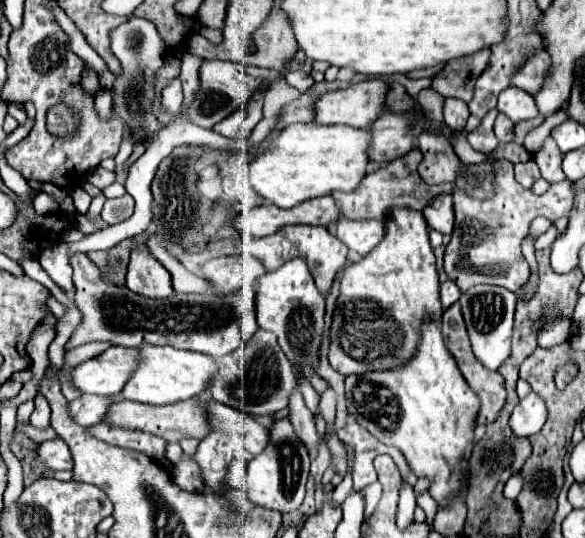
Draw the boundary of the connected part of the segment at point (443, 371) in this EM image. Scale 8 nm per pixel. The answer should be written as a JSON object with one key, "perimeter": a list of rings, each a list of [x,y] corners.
{"perimeter":[[[426,317],[422,321],[416,353],[410,361],[400,365],[398,369],[346,375],[346,403],[348,403],[348,413],[356,417],[358,425],[368,429],[382,443],[398,447],[418,477],[434,479],[430,485],[430,495],[438,503],[446,503],[446,499],[460,489],[464,481],[464,471],[460,463],[464,461],[468,449],[474,443],[474,421],[480,401],[476,393],[466,385],[466,379],[462,377],[452,353],[446,349],[440,325],[434,317]]]}

